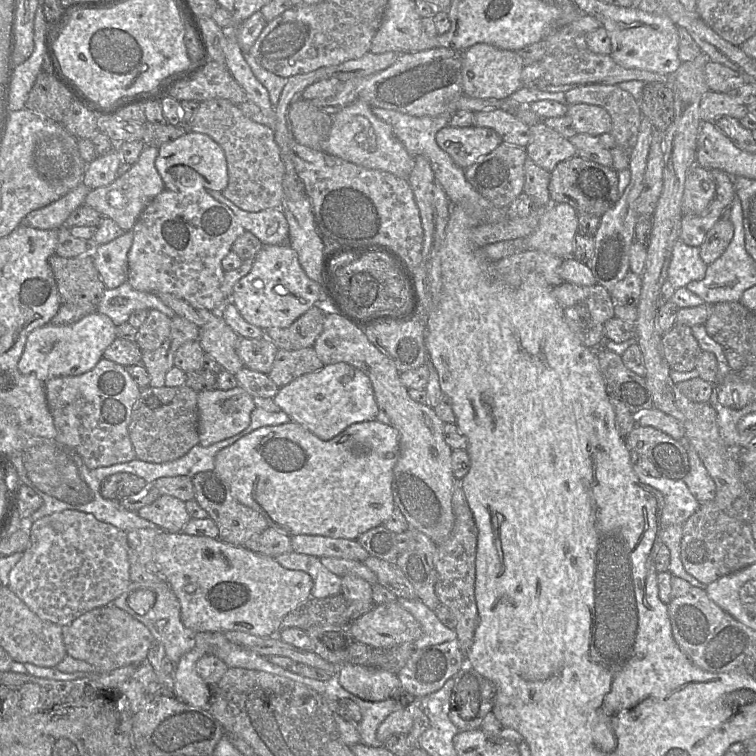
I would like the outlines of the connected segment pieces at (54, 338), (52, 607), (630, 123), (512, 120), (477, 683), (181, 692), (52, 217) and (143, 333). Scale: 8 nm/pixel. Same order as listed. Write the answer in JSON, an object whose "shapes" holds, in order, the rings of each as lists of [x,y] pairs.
{"shapes":[[[[97,311],[72,324],[47,324],[35,329],[28,336],[18,369],[22,374],[33,375],[42,382],[59,376],[81,375],[96,366],[105,349],[116,338],[116,326],[113,321]]],[[[64,510],[32,523],[30,545],[9,573],[8,587],[42,620],[60,626],[109,604],[128,588],[127,532],[79,510]]],[[[605,84],[577,86],[565,92],[565,100],[568,105],[586,103],[601,106],[607,110],[612,120],[610,133],[616,143],[616,147],[610,149],[613,158],[613,164],[611,167],[616,171],[629,168],[630,153],[637,143],[642,118],[638,101],[629,92],[621,89],[618,85]]],[[[505,108],[474,112],[472,125],[495,130],[501,136],[502,143],[525,148],[530,142],[530,126]]],[[[465,663],[455,676],[455,685],[450,696],[449,719],[459,732],[479,729],[486,714],[492,711],[495,697],[496,686],[494,683]]],[[[198,646],[184,653],[176,662],[174,669],[173,696],[186,704],[208,709],[212,687],[198,674],[196,662],[205,655]]],[[[80,183],[76,188],[52,202],[51,204],[29,213],[20,226],[41,230],[58,230],[65,225],[68,216],[84,204],[91,188]]],[[[156,309],[148,310],[144,323],[138,328],[136,343],[141,351],[158,349],[170,335],[171,319]]]]}

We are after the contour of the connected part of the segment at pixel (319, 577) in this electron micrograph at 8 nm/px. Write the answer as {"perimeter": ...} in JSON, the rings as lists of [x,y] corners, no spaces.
{"perimeter":[[[283,553],[275,558],[284,568],[308,573],[314,586],[310,598],[326,598],[341,593],[342,578],[329,571],[316,556],[296,553]]]}

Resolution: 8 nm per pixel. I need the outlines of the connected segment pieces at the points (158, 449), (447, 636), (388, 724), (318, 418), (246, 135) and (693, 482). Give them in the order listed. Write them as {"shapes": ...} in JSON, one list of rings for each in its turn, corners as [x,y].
{"shapes":[[[[186,384],[143,388],[132,412],[129,437],[136,459],[164,463],[185,455],[199,444],[198,393]]],[[[398,597],[397,602],[408,610],[422,627],[421,637],[414,641],[415,650],[441,644],[457,638],[456,631],[443,625],[434,611],[425,605],[419,598],[406,599]]],[[[416,698],[415,701],[408,706],[394,711],[379,725],[376,737],[383,746],[393,734],[408,735],[408,733],[410,733],[414,719],[423,713],[421,699],[422,698]]],[[[344,362],[325,365],[321,370],[297,377],[279,388],[273,401],[291,419],[318,438],[331,440],[348,426],[375,420],[378,406],[369,377]]],[[[222,98],[199,102],[198,110],[187,129],[210,136],[223,149],[227,162],[228,184],[222,194],[240,209],[259,212],[279,208],[285,164],[275,142],[273,126],[247,118],[239,105]]],[[[686,444],[690,470],[683,478],[690,492],[699,502],[714,500],[716,485],[697,452]]]]}

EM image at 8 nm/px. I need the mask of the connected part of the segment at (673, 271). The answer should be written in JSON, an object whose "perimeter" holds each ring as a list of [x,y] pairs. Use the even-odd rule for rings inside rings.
{"perimeter":[[[678,239],[672,250],[667,280],[675,289],[686,287],[688,283],[705,277],[707,264],[699,254],[699,247],[688,246]]]}

